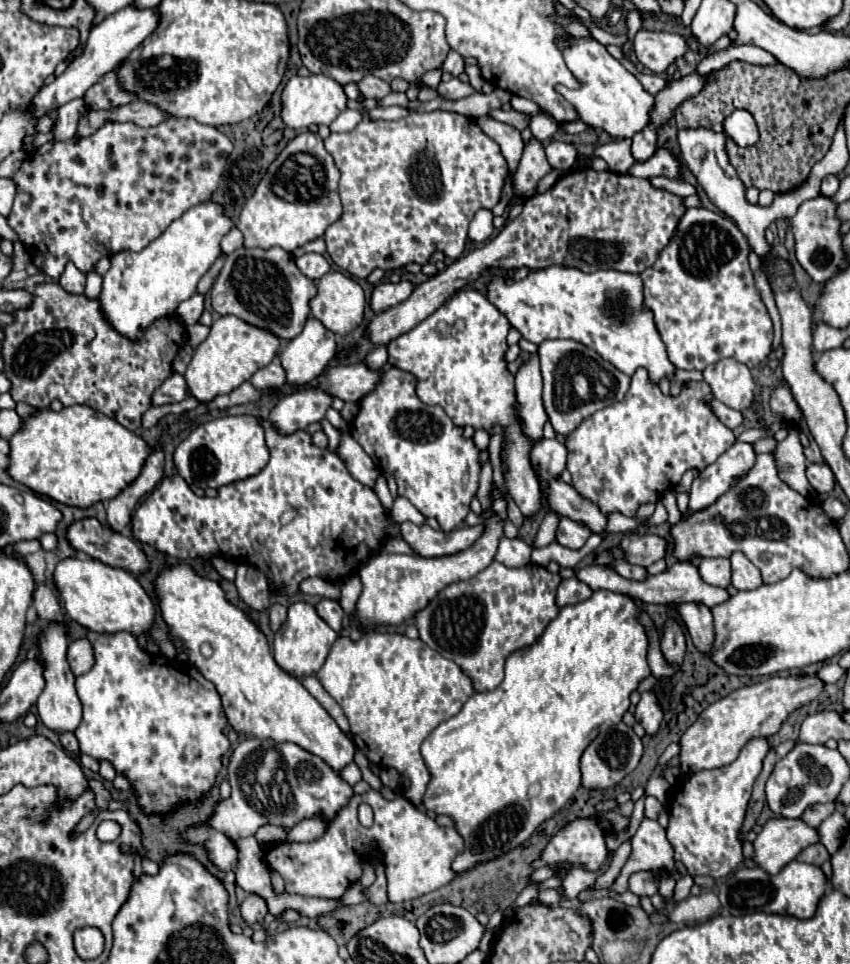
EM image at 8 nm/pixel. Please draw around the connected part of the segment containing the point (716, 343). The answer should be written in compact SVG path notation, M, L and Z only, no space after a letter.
M686 209L674 239L662 249L658 261L640 273L644 283L644 309L654 313L656 329L666 345L668 359L684 371L702 371L720 359L736 359L754 369L764 363L772 347L772 319L754 287L754 277L748 265L748 241L726 215L700 209Z

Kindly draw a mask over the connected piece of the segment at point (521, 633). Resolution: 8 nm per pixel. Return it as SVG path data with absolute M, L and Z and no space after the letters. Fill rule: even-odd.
M492 561L476 577L450 583L414 615L420 639L442 657L460 665L474 681L476 691L490 691L504 679L504 659L512 651L534 643L558 615L556 589L560 581L560 575L548 573L540 565L508 569Z

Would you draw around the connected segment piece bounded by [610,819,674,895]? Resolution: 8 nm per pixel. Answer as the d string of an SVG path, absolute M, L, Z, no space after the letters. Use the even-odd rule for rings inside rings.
M644 819L632 837L632 855L622 867L620 875L614 879L610 889L618 895L626 893L630 875L638 871L654 871L654 873L672 871L674 869L672 853L674 851L666 839L664 827L660 827L660 823L654 819Z

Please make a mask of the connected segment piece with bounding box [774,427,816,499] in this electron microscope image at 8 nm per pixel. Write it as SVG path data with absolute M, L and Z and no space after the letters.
M790 427L790 433L784 441L778 443L776 451L776 465L778 465L778 475L784 483L788 483L794 491L802 493L804 497L812 499L816 491L808 483L804 469L806 469L806 457L802 453L802 443L800 443L800 431L796 427Z

